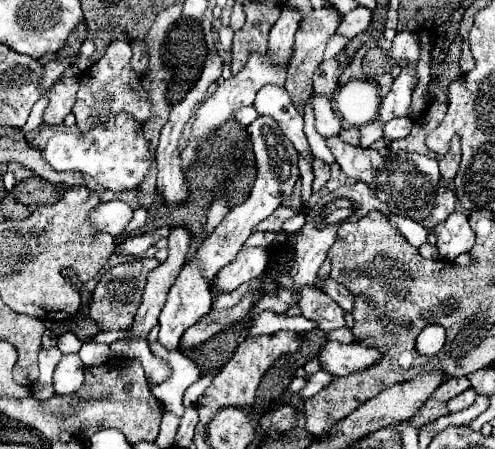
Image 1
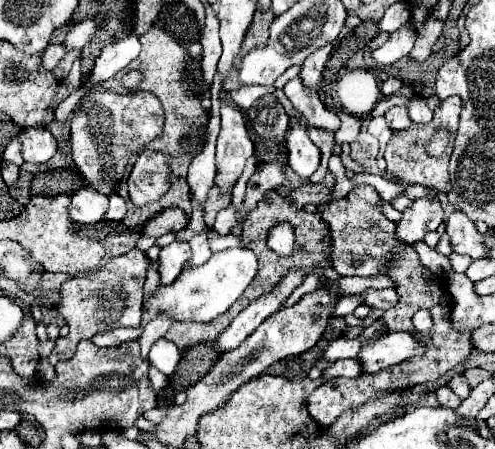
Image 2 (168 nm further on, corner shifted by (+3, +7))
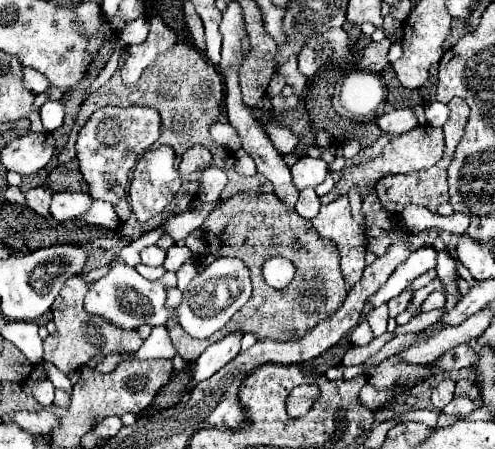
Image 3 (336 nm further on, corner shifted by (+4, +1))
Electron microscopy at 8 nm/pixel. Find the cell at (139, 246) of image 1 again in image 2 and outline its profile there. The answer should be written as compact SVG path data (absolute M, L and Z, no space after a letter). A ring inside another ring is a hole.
M164 209L162 213L158 213L154 219L150 219L144 227L142 227L142 235L146 237L160 237L164 233L170 233L170 231L180 231L186 227L186 213L182 209Z

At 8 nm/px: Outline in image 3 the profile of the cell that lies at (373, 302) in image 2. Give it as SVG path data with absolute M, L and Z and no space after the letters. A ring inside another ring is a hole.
M405 289L405 291L401 291L397 297L393 297L391 301L389 301L389 317L397 317L409 303L411 303L411 299L413 299L413 291L409 291L409 289Z

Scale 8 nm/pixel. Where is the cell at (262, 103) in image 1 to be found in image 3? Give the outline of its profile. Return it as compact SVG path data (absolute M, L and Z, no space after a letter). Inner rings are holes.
M303 157L297 161L297 165L291 167L291 175L293 175L293 183L299 191L315 189L327 177L327 163L323 159Z

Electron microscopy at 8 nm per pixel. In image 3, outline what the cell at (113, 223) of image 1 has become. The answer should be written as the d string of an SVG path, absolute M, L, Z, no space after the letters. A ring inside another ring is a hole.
M59 191L53 193L49 203L49 213L57 221L69 221L81 217L89 209L91 197L87 193L71 193L71 191Z

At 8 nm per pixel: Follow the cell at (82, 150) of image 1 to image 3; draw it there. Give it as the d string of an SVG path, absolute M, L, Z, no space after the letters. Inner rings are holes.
M27 133L23 137L13 139L1 151L1 163L7 171L15 171L19 175L31 175L43 169L53 157L53 137L49 133Z

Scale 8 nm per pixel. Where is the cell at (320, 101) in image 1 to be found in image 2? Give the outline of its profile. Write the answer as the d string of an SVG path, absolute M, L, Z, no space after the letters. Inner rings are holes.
M326 45L322 49L318 49L316 53L312 53L306 61L304 61L304 67L302 67L302 73L300 73L300 79L304 81L304 87L312 89L312 91L318 91L322 87L322 79L324 79L324 67L330 59L330 51L332 51L332 45Z

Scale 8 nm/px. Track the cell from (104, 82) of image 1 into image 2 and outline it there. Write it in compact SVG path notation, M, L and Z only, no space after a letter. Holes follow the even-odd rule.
M90 75L80 81L80 89L84 95L70 123L74 163L90 187L110 195L114 193L120 177L124 177L128 157L162 133L162 105L160 99L148 91L116 93L102 87L102 83L92 83Z

